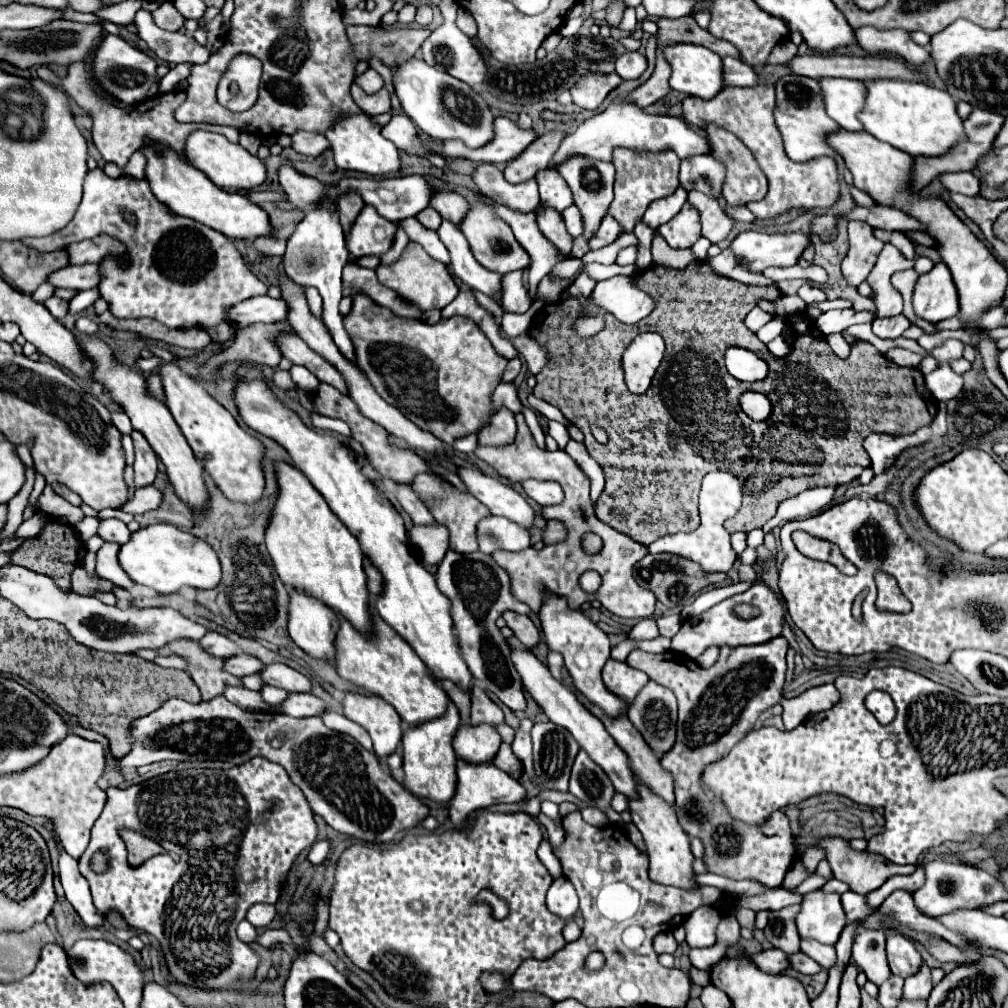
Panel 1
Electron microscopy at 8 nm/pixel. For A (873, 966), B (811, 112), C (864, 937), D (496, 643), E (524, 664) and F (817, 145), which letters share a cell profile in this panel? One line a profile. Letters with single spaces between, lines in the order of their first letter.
A C
B F
D
E

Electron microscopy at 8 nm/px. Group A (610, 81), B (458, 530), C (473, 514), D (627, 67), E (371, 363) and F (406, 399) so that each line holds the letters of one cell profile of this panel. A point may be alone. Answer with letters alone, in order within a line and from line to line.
A
B C
D
E F

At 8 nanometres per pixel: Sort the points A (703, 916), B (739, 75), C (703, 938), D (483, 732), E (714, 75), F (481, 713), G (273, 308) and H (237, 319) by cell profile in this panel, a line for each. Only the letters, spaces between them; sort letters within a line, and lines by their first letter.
A C
B
D
E
F
G H

